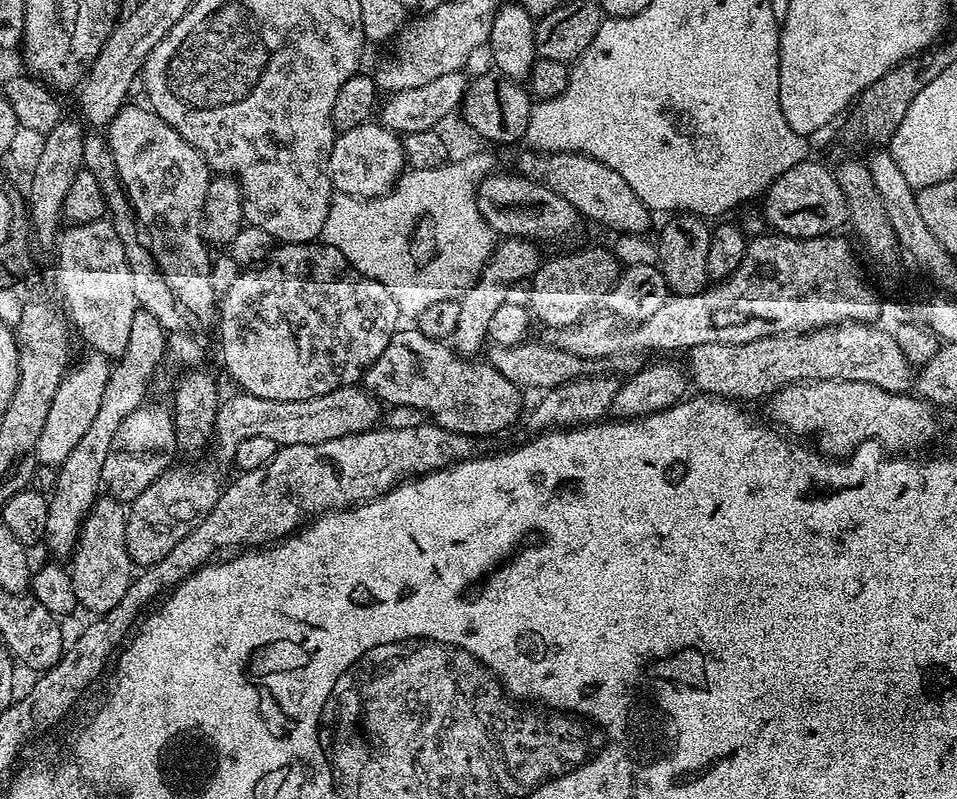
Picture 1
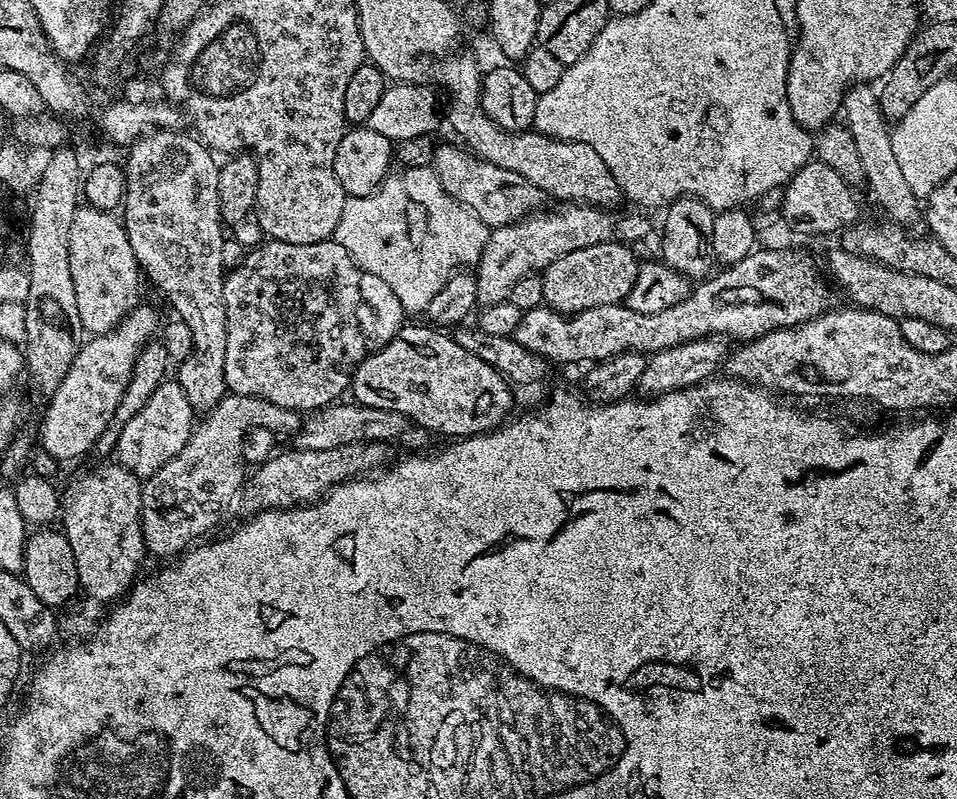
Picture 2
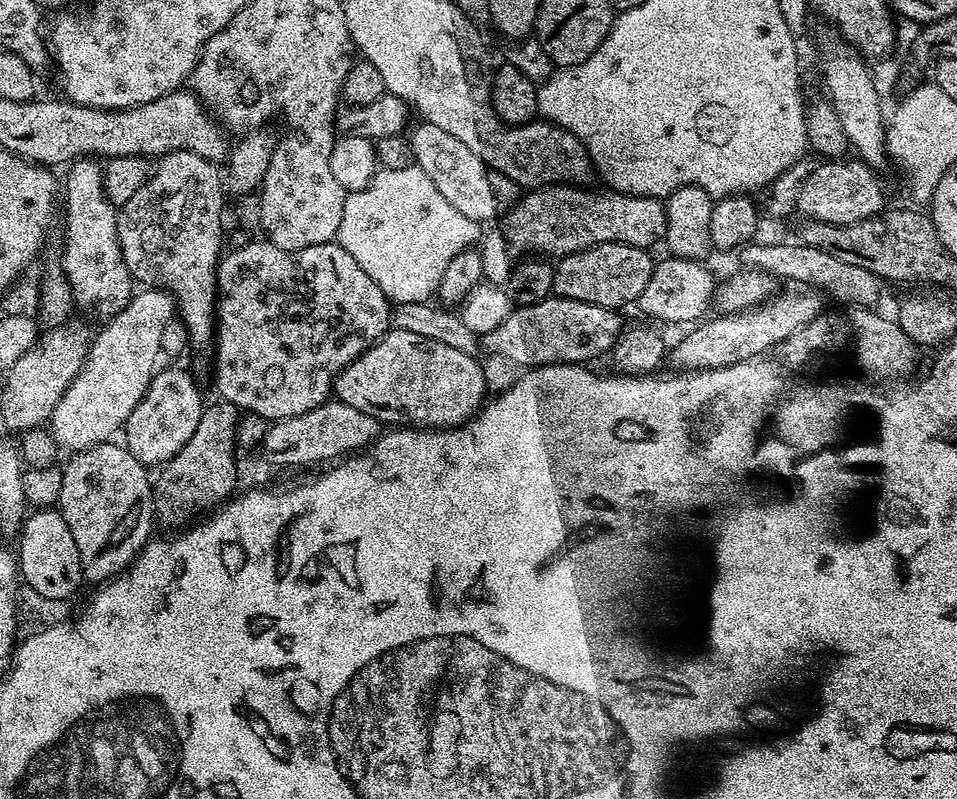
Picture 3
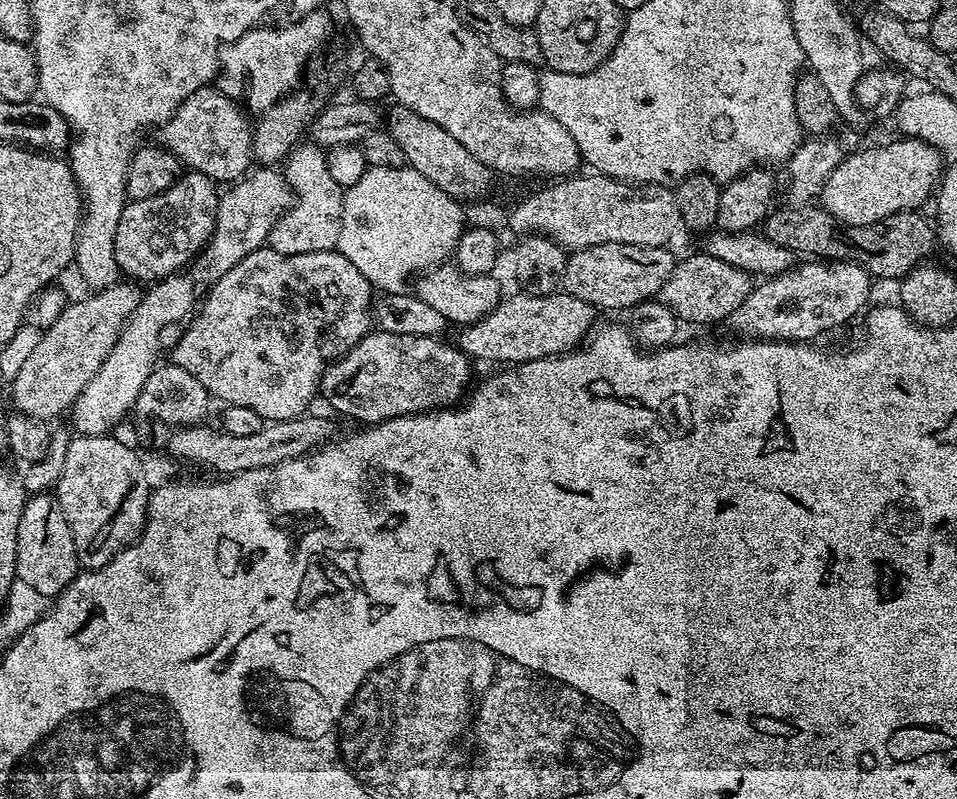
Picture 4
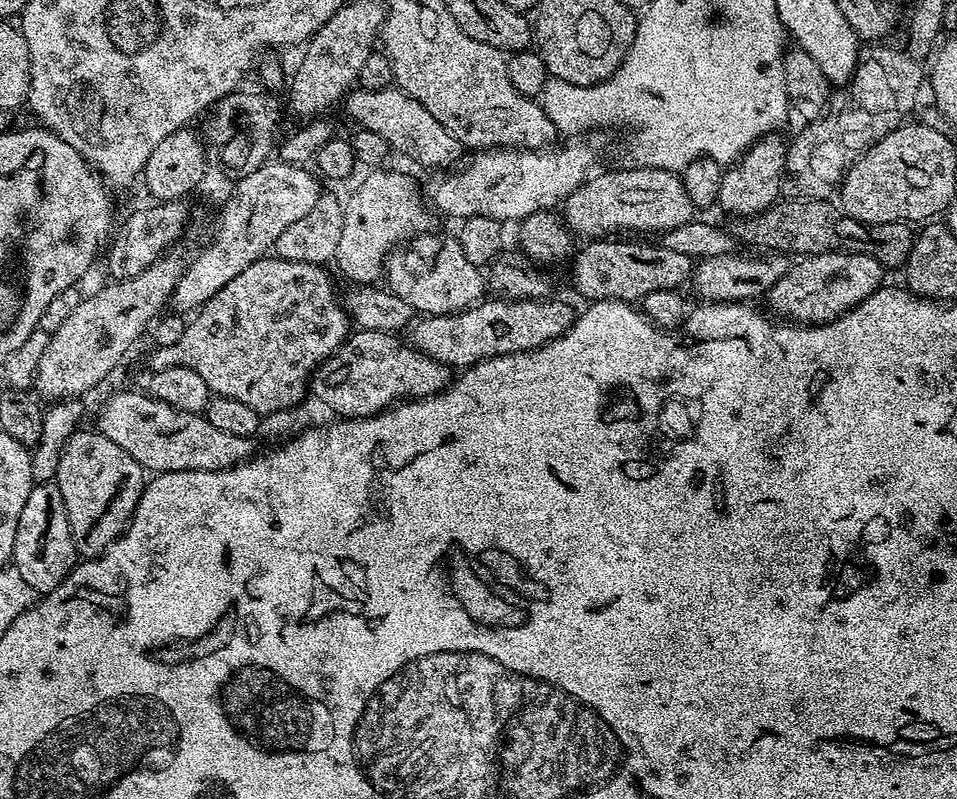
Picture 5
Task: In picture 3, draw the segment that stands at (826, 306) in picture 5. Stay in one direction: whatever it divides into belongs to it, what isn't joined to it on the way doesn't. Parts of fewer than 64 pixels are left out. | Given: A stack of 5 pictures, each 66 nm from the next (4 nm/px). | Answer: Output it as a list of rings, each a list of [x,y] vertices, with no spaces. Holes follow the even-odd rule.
[[[796,290],[800,292],[782,292],[773,295],[756,308],[748,309],[745,312],[733,312],[718,314],[701,321],[695,325],[678,344],[669,351],[668,360],[672,362],[671,367],[679,371],[692,371],[694,369],[722,369],[726,366],[740,364],[743,361],[755,359],[772,347],[777,347],[790,334],[794,334],[802,326],[808,325],[818,315],[823,313],[822,299],[817,293],[808,290]]]

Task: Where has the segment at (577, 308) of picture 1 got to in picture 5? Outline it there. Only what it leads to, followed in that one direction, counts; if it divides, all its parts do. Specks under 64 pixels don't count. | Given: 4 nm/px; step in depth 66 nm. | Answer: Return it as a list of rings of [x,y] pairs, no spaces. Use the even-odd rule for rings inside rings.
[[[596,238],[584,249],[575,253],[572,264],[572,284],[585,296],[585,301],[626,300],[640,302],[644,296],[664,289],[679,289],[683,280],[687,281],[694,271],[694,262],[686,254],[666,250],[659,242],[652,244],[631,244],[628,238]]]

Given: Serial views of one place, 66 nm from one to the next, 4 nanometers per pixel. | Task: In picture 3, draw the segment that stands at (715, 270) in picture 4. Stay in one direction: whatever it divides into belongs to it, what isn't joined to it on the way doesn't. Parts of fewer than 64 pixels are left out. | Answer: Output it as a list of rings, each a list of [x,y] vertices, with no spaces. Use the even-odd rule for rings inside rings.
[[[672,256],[668,260],[655,261],[650,282],[646,282],[646,290],[642,290],[638,301],[648,316],[656,320],[665,320],[668,324],[686,324],[700,322],[709,315],[708,307],[714,304],[714,293],[718,287],[718,280],[712,277],[707,263],[698,260],[684,260],[681,256]]]

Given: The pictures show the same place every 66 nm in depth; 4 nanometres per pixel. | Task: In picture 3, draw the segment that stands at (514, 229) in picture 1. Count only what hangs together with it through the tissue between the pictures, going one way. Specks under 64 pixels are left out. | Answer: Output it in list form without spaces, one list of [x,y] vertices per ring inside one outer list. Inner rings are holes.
[[[427,122],[417,125],[416,129],[411,129],[412,134],[410,132],[415,167],[423,170],[426,178],[434,182],[438,194],[442,194],[442,198],[446,198],[458,214],[466,214],[466,218],[477,222],[492,222],[520,199],[521,185],[506,178],[506,174],[498,174],[498,170],[486,166],[486,162],[482,162],[482,158],[473,154],[463,142],[458,142],[454,134],[446,134],[446,130]]]

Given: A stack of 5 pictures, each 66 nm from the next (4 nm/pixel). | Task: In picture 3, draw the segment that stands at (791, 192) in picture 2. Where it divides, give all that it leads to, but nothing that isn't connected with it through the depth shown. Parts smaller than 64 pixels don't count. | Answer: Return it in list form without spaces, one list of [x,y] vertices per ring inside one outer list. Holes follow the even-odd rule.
[[[853,159],[853,164],[844,162],[820,162],[809,171],[806,181],[801,186],[796,208],[808,220],[821,220],[831,224],[852,224],[856,220],[865,220],[879,216],[885,211],[884,188],[880,185],[877,173],[871,164]]]

